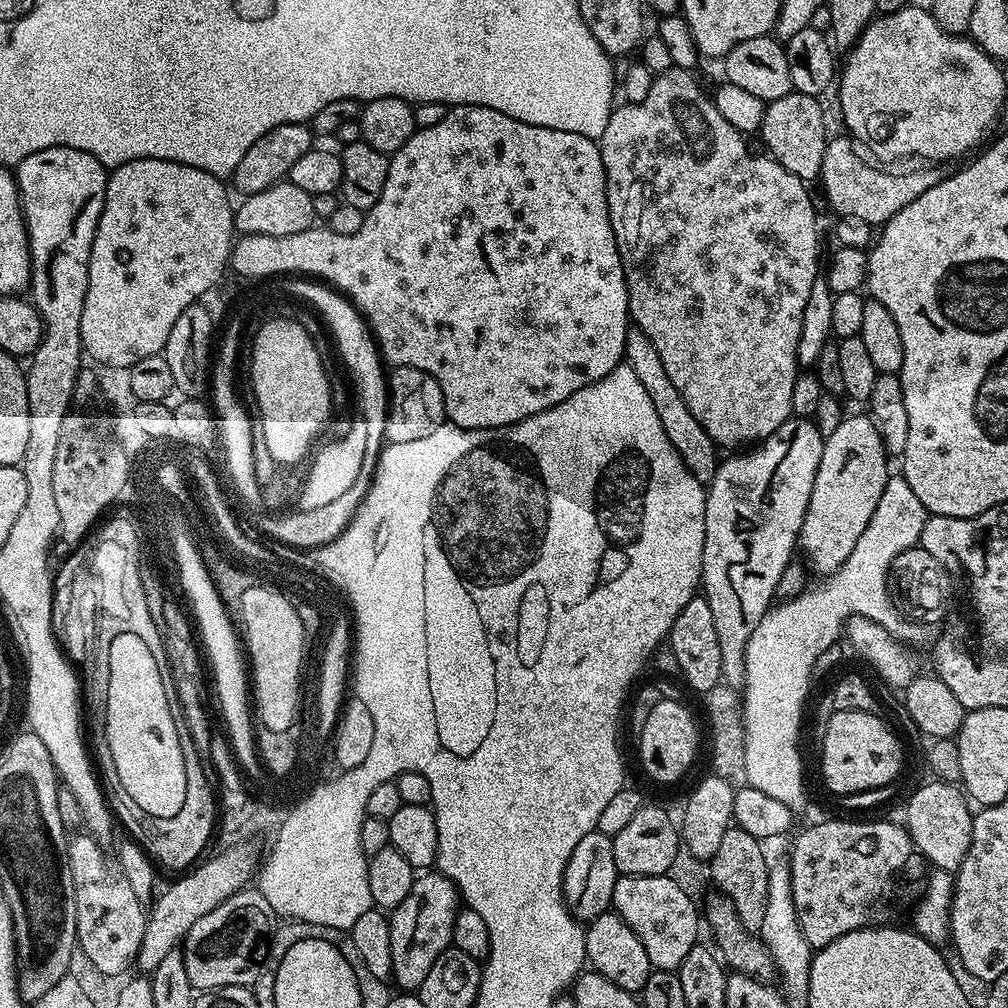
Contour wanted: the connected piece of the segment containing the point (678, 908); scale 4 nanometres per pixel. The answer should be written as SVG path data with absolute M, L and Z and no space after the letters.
M617 875L612 908L638 934L638 942L646 946L653 969L679 969L682 958L698 942L696 936L702 928L702 916L696 913L697 901L671 880L669 876L622 876Z

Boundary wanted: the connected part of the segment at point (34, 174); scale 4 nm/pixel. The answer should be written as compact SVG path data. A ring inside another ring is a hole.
M58 146L38 150L15 165L16 185L20 187L24 223L28 225L28 246L32 251L32 279L30 296L35 305L40 300L56 300L60 308L56 308L56 316L48 316L44 323L44 332L52 332L52 324L60 320L60 324L81 324L82 310L85 308L86 292L52 292L52 296L44 296L48 292L48 284L72 284L72 272L76 276L84 276L84 260L90 262L90 250L94 246L94 234L98 230L100 215L104 209L106 186L109 171L101 165L93 167L94 173L84 176L78 165L95 165L95 160L77 148ZM76 300L76 308L64 308L64 304L72 304Z

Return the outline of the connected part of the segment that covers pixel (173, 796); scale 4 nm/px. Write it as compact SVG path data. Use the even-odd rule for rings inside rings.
M120 636L116 644L107 642L106 647L112 651L112 704L107 706L104 717L108 720L108 733L112 736L112 752L116 752L116 764L120 767L120 777L128 784L128 792L148 808L148 812L156 812L156 816L168 815L175 808L180 808L180 800L184 800L184 772L180 769L180 748L176 748L176 732L172 732L172 720L168 720L168 704L164 704L164 688L160 688L160 676L156 676L156 664L152 664L152 656L148 656L148 648L136 640L136 636Z

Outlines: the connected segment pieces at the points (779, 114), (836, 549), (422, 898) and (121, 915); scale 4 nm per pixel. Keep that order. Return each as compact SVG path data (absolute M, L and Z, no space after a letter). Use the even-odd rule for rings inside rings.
M795 90L777 100L767 101L758 133L759 139L764 139L768 147L767 155L805 182L815 181L819 177L830 139L830 131L824 125L824 108L820 103L817 97Z
M845 415L838 430L826 437L822 458L818 462L818 474L814 478L814 490L810 494L810 506L806 506L798 548L801 553L804 551L808 555L809 566L820 578L831 576L838 570L838 566L842 566L842 562L846 562L846 558L850 558L850 550L854 550L858 538L862 538L862 530L866 530L866 522L870 522L870 514L874 514L878 498L882 498L882 490L890 475L890 457L884 448L884 440L871 415L863 415Z
M428 870L417 875L410 886L410 894L397 908L391 909L388 925L390 926L390 950L392 951L391 979L396 980L397 989L412 994L422 986L422 978L430 974L430 966L449 948L454 930L454 918L462 907L460 893L456 885L451 884L438 870Z
M69 835L68 857L70 858L70 870L74 878L74 890L76 891L76 939L78 948L85 952L86 957L98 966L105 974L122 975L129 971L136 963L136 955L142 946L142 934L146 934L148 918L146 908L140 905L141 897L137 889L129 884L128 880L108 861L108 856L102 844L92 835Z

